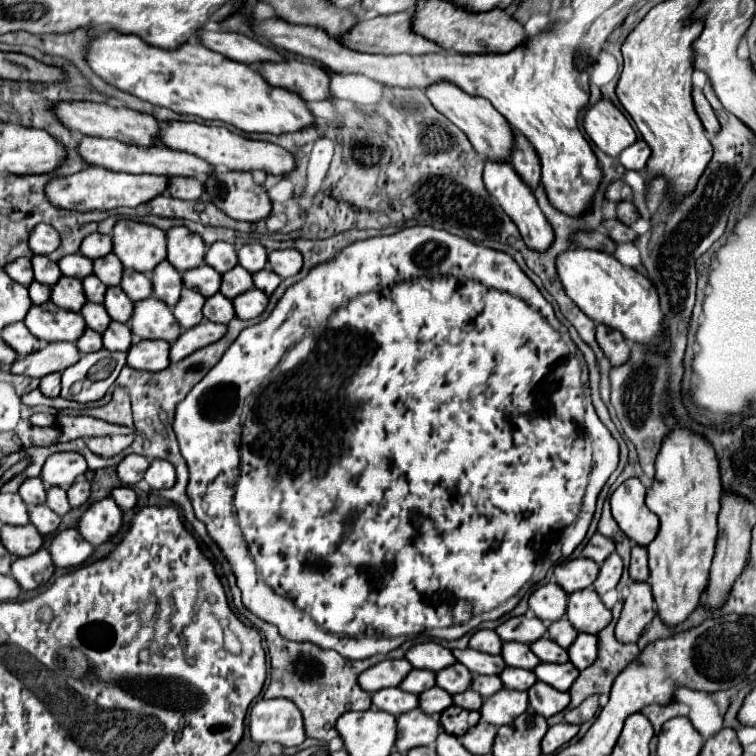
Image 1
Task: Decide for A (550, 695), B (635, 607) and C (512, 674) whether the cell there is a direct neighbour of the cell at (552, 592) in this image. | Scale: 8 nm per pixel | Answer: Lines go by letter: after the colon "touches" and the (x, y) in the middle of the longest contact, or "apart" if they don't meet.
A: apart
B: apart
C: apart

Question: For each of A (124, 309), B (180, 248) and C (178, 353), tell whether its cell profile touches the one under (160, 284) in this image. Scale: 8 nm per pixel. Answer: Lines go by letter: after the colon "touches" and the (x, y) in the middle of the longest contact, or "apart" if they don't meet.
A: apart
B: touches (174, 266)
C: apart

